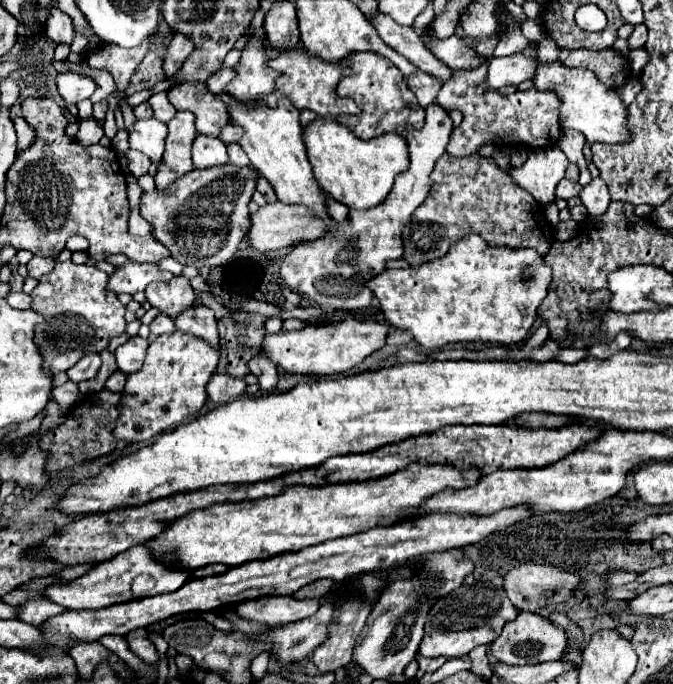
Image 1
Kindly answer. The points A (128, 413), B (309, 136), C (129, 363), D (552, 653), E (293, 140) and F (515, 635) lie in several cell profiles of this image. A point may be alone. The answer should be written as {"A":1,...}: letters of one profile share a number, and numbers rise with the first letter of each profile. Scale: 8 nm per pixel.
{"A":1,"B":2,"C":3,"D":4,"E":5,"F":4}

